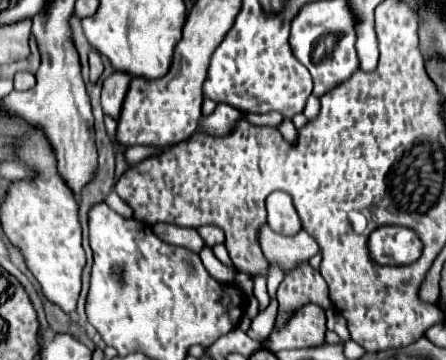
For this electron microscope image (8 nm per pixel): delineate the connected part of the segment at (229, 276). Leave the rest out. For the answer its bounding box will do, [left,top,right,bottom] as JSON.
[201,249,235,283]

